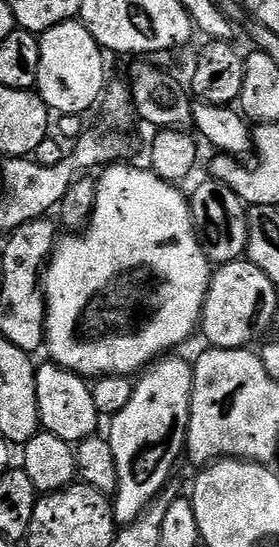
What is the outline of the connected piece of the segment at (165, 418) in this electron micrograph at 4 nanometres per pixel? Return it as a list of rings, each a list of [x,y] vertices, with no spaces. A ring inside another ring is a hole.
[[[167,354],[154,361],[134,380],[132,400],[120,414],[109,417],[110,432],[108,439],[112,446],[112,455],[116,458],[116,478],[118,489],[112,493],[115,525],[125,526],[136,522],[146,507],[167,487],[170,474],[178,456],[183,455],[186,446],[186,427],[190,417],[190,399],[192,398],[192,382],[194,369],[191,361],[185,360],[182,354]]]

